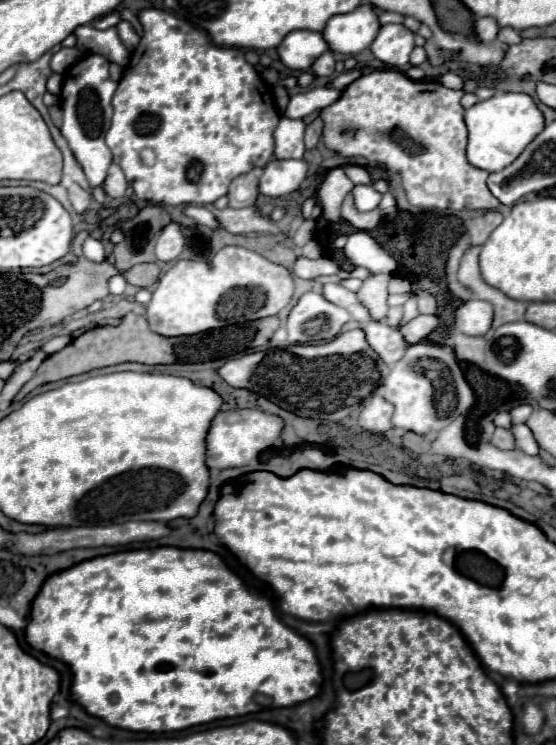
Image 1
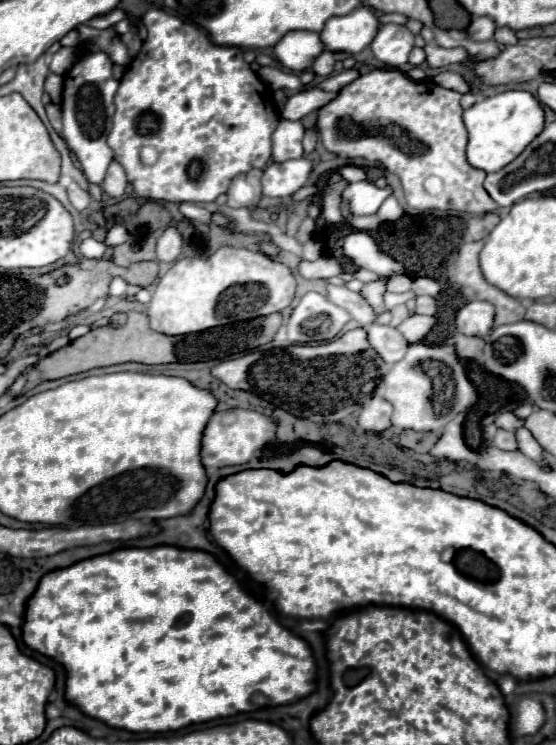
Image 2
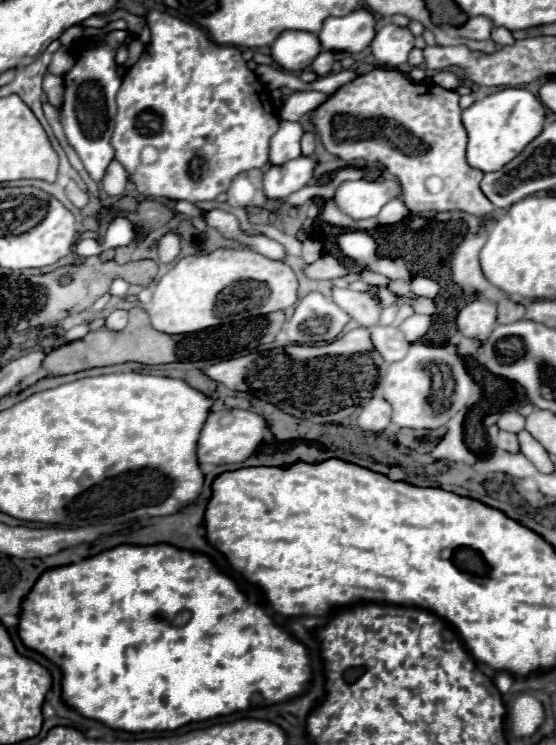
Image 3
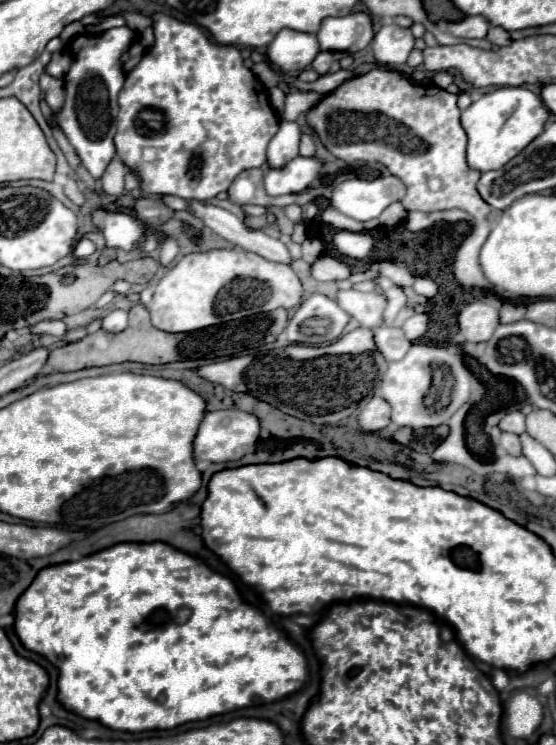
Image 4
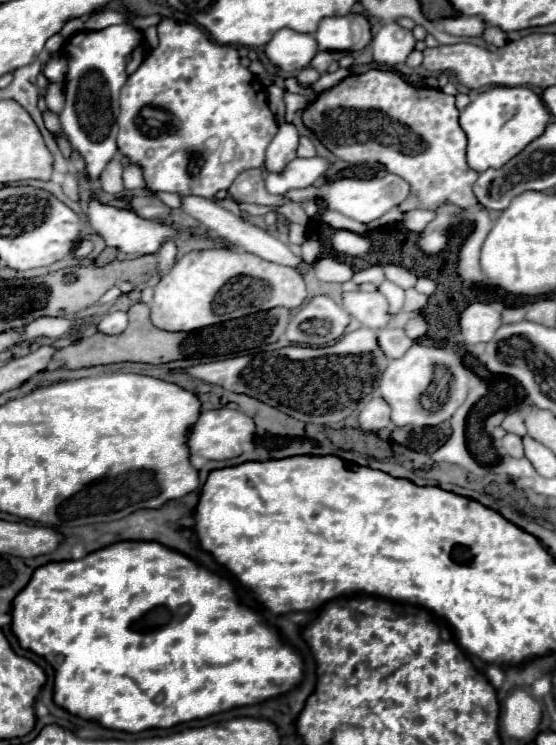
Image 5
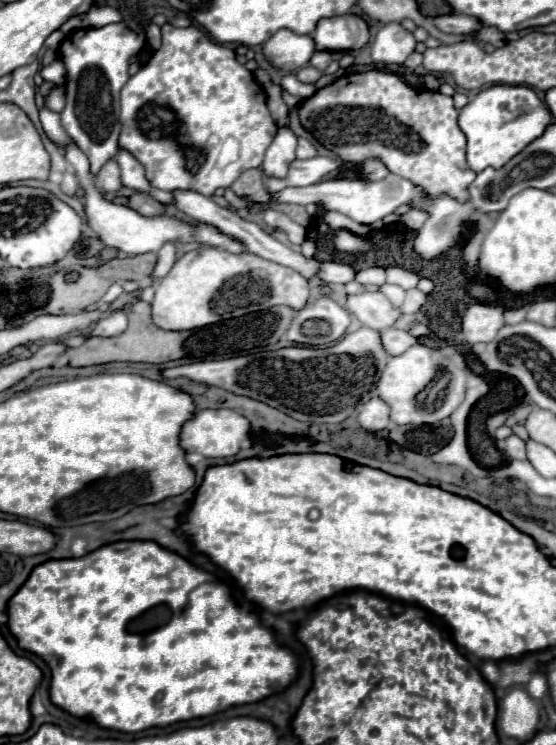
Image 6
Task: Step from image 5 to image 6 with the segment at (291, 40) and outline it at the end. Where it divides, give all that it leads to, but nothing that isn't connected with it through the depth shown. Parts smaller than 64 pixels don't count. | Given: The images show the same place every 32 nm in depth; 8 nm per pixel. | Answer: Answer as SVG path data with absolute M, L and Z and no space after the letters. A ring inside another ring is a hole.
M284 28L278 30L268 42L264 42L262 52L272 66L284 72L296 72L308 66L312 54L316 52L316 44L312 36L296 34Z

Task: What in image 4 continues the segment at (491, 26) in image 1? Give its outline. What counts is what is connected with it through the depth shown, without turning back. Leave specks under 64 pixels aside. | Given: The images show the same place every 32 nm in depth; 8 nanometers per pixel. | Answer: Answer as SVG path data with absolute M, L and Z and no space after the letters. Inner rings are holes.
M466 16L462 22L448 24L448 30L460 38L486 38L490 22L484 16Z

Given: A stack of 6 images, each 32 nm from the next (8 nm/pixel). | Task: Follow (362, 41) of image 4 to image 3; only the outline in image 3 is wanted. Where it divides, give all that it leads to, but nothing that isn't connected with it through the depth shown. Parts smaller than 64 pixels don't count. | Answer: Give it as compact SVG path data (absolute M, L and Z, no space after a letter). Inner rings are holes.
M366 8L354 10L346 16L332 16L324 20L324 28L318 32L320 44L330 52L362 52L376 36L374 14Z

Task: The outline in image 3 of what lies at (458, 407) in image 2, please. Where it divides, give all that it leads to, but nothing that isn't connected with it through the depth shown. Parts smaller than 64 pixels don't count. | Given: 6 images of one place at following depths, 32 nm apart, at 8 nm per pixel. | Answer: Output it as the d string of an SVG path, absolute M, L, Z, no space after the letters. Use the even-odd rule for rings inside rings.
M414 342L408 354L390 366L380 382L380 388L382 396L394 408L392 422L398 428L442 428L458 410L472 404L472 378L468 376L456 346L428 346Z

